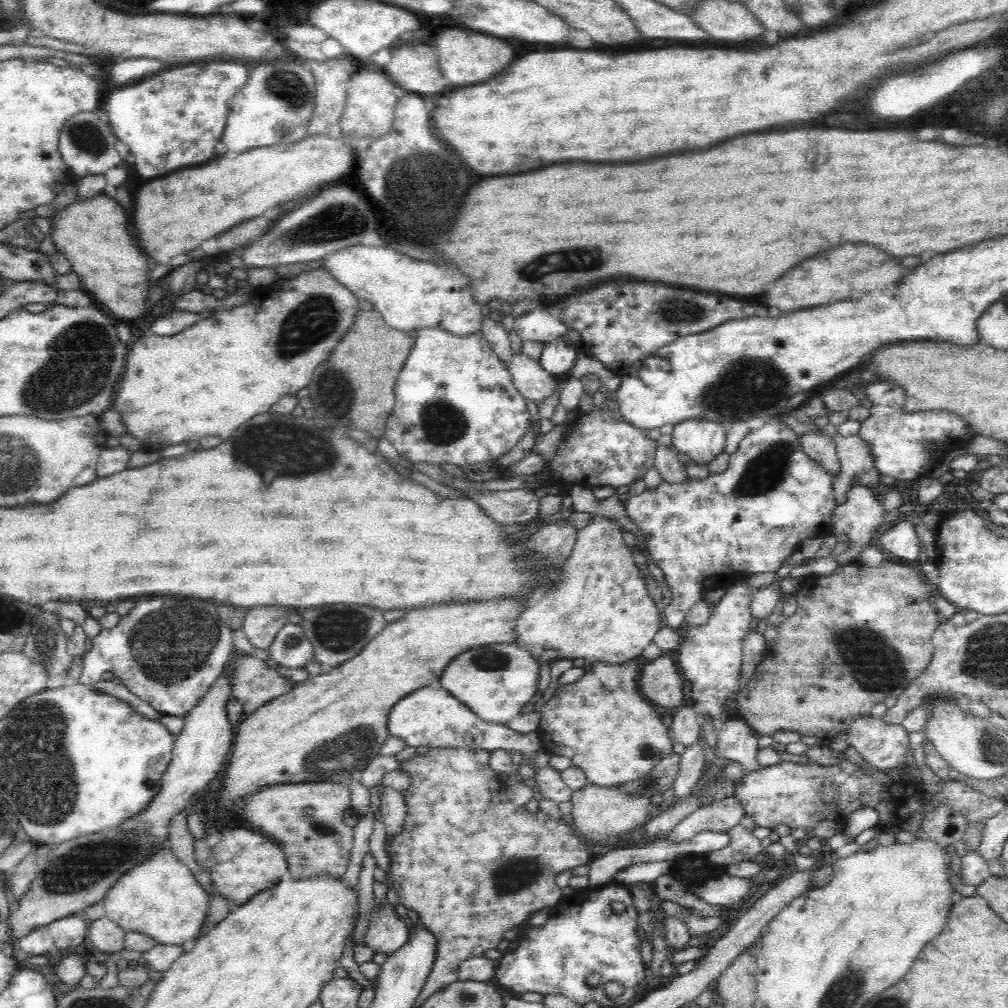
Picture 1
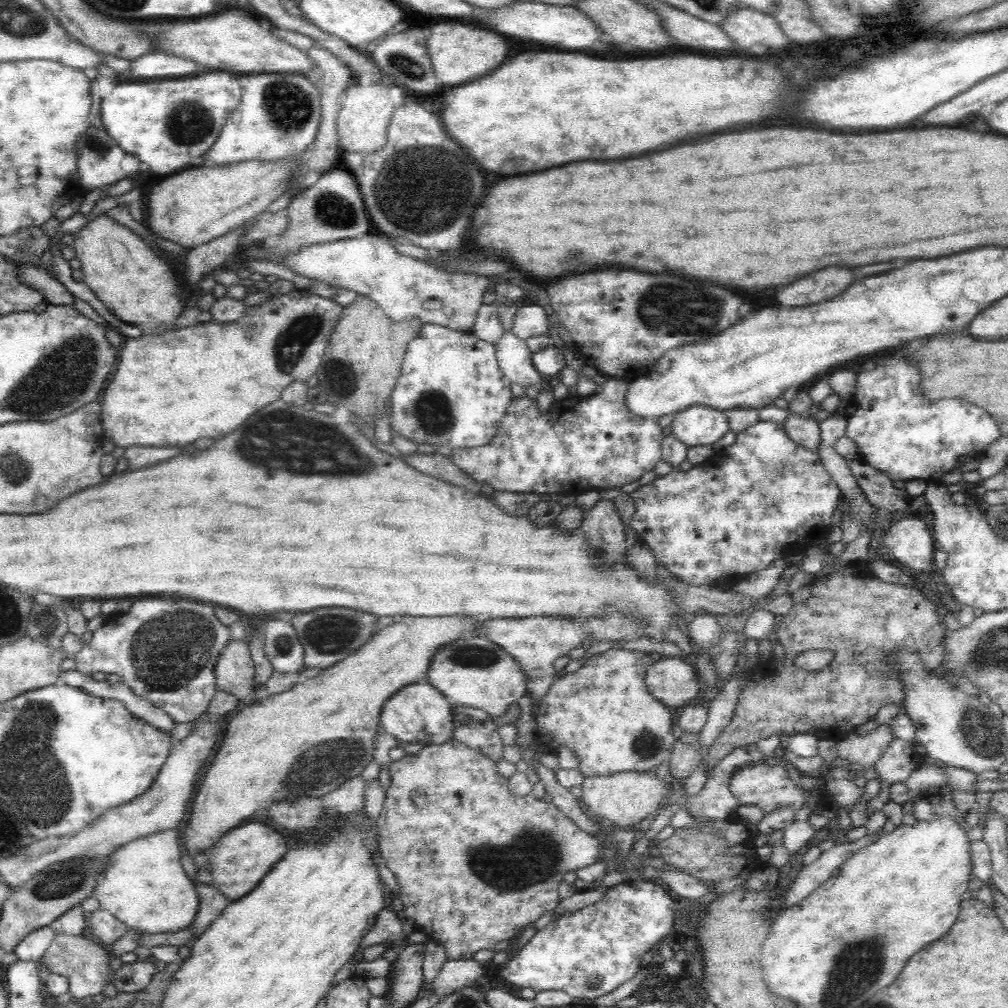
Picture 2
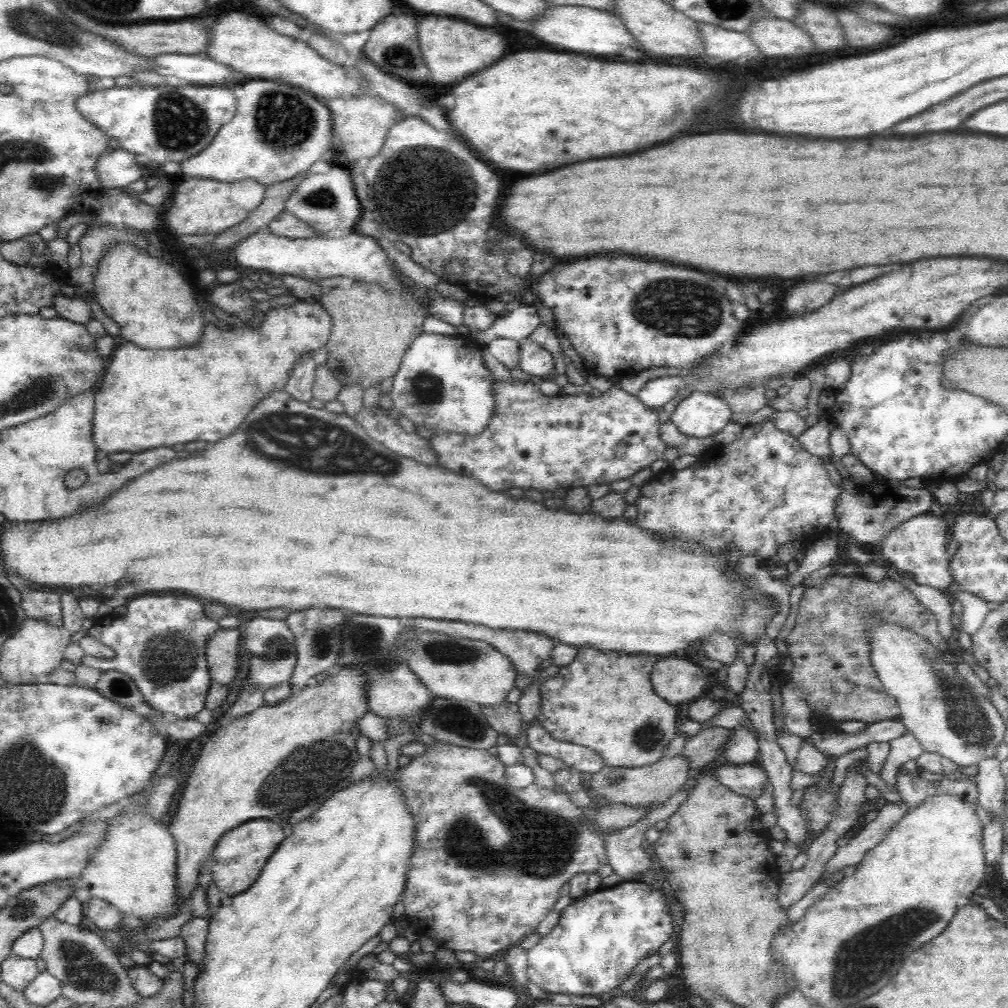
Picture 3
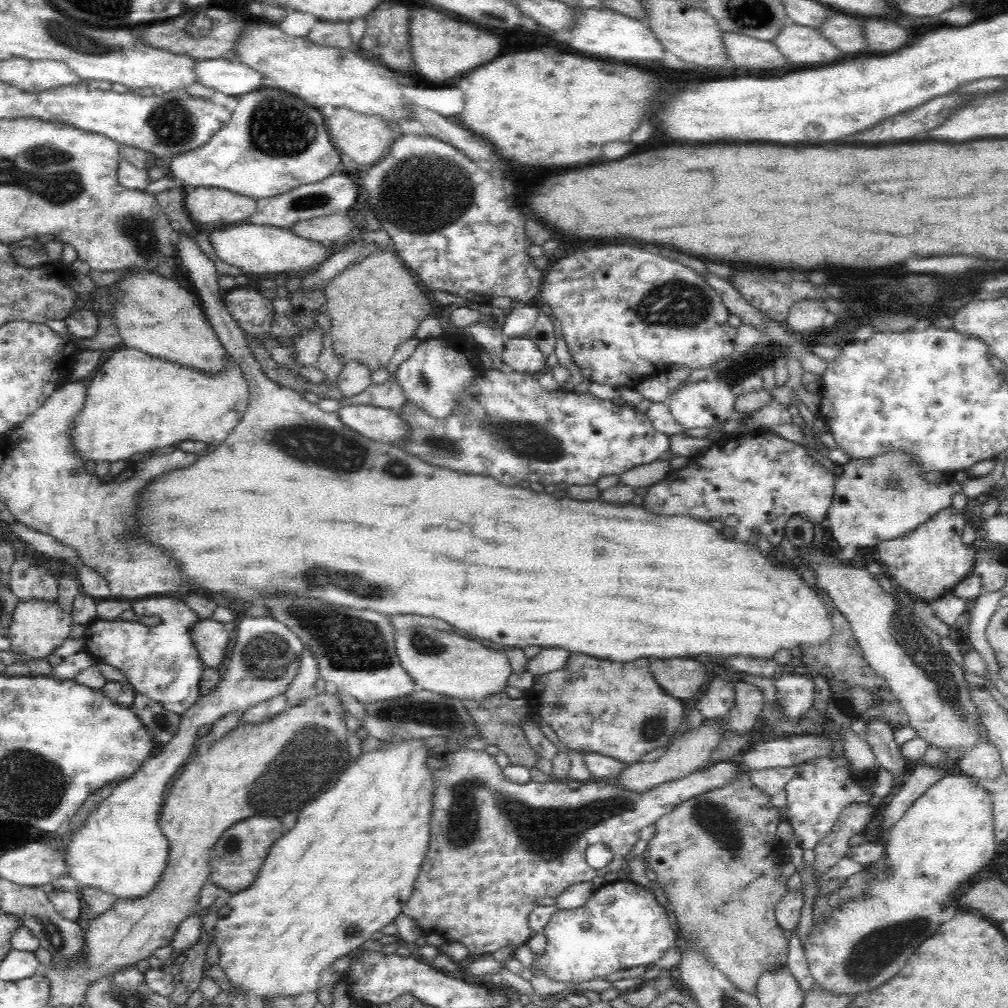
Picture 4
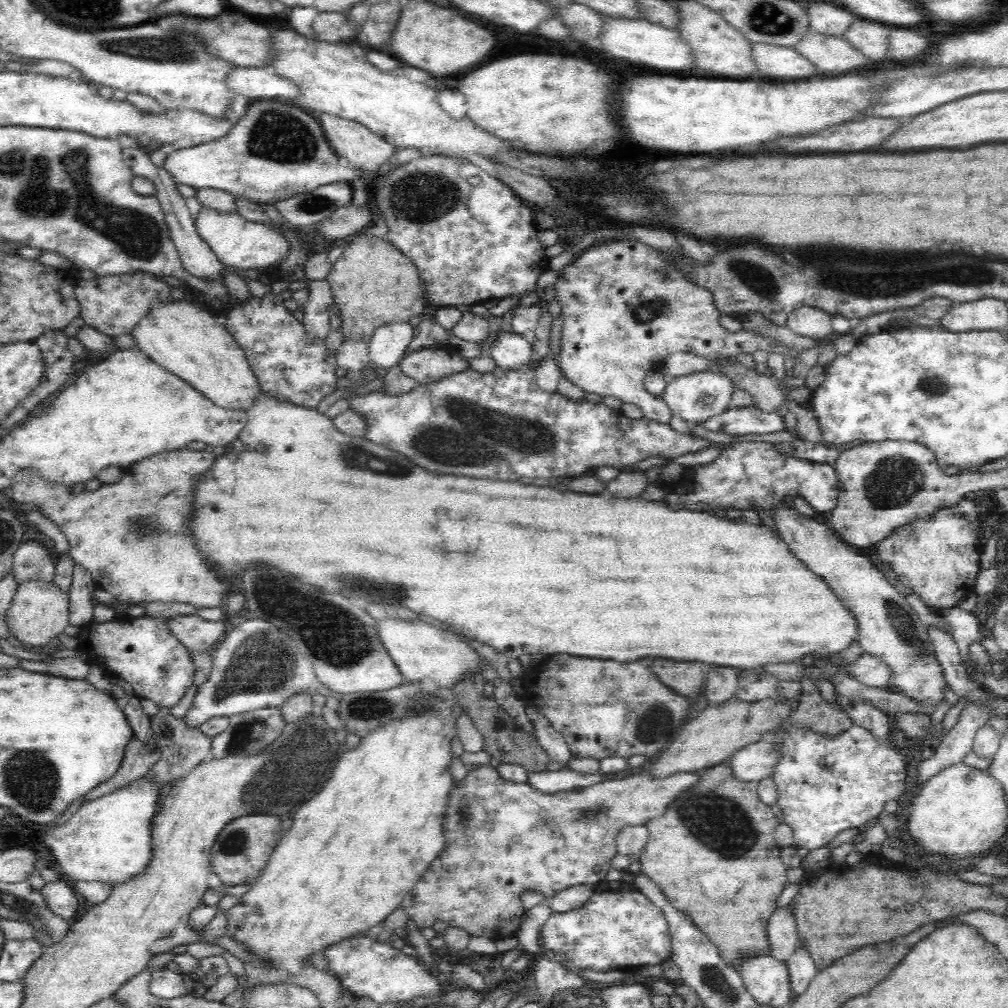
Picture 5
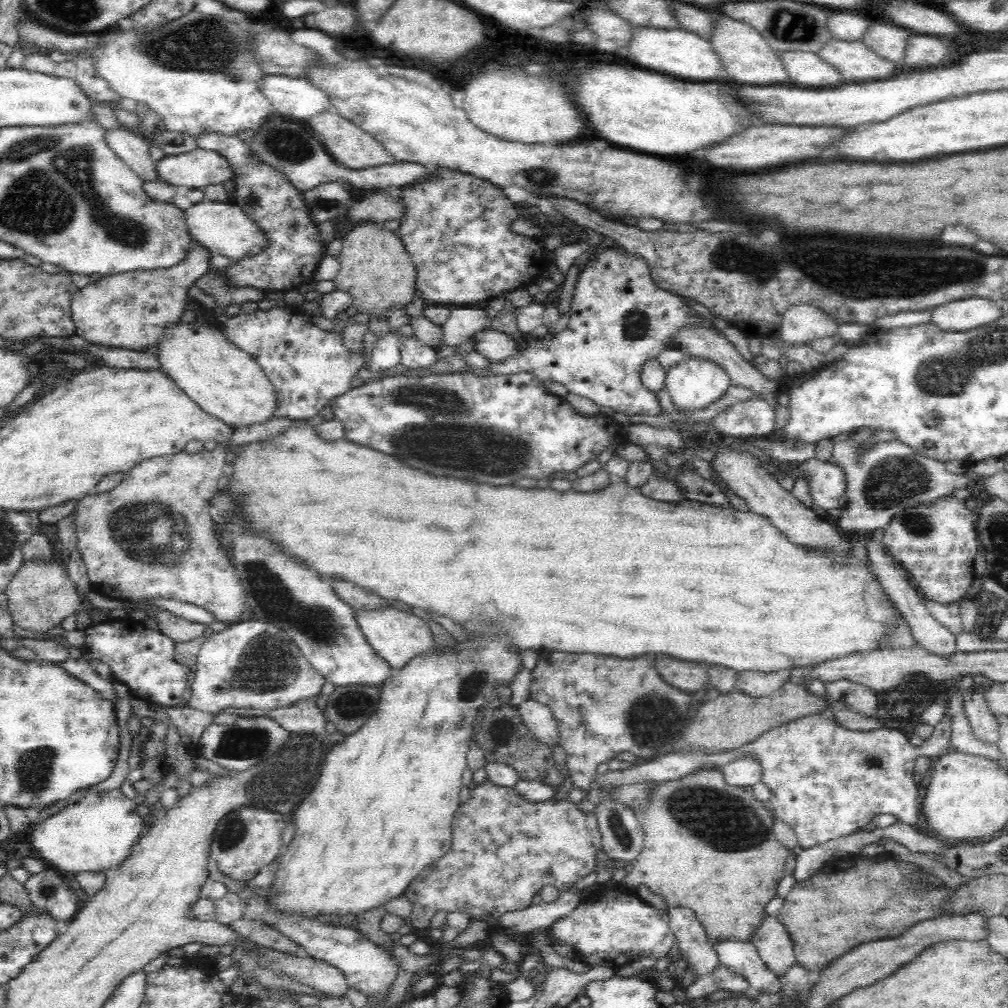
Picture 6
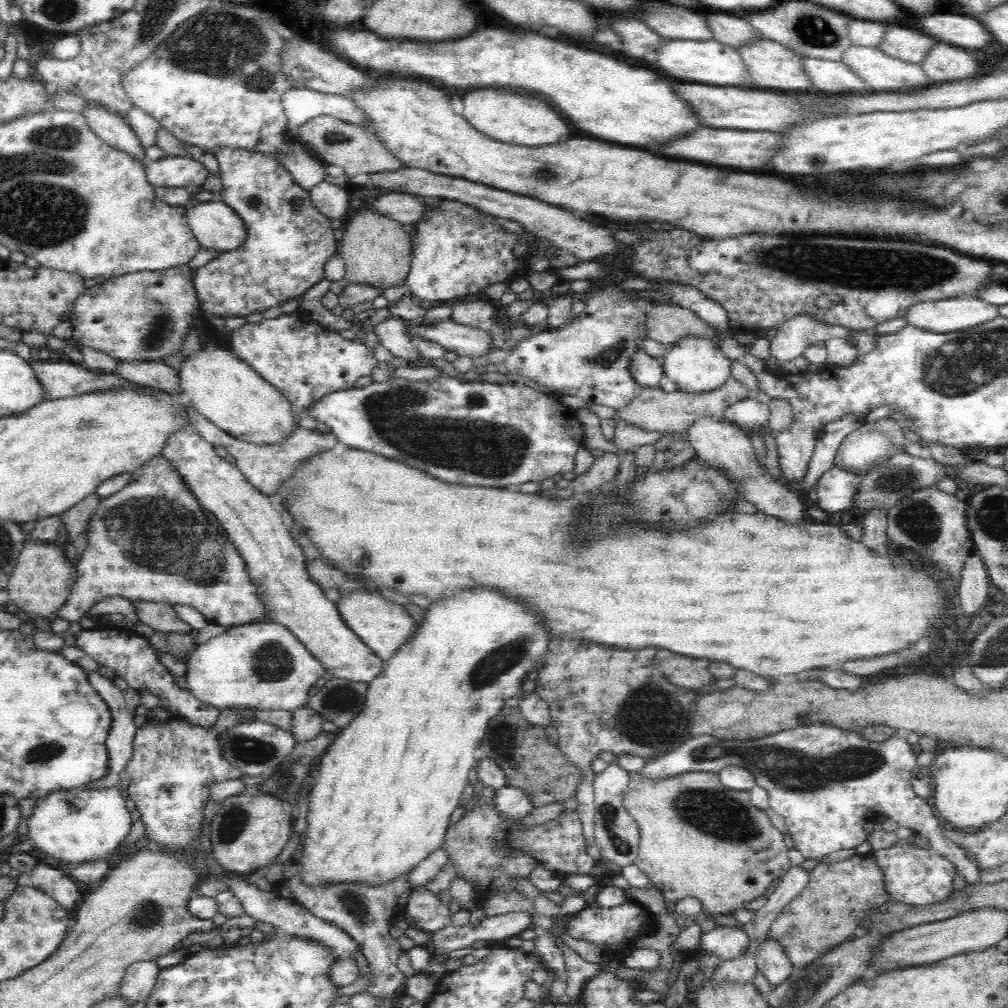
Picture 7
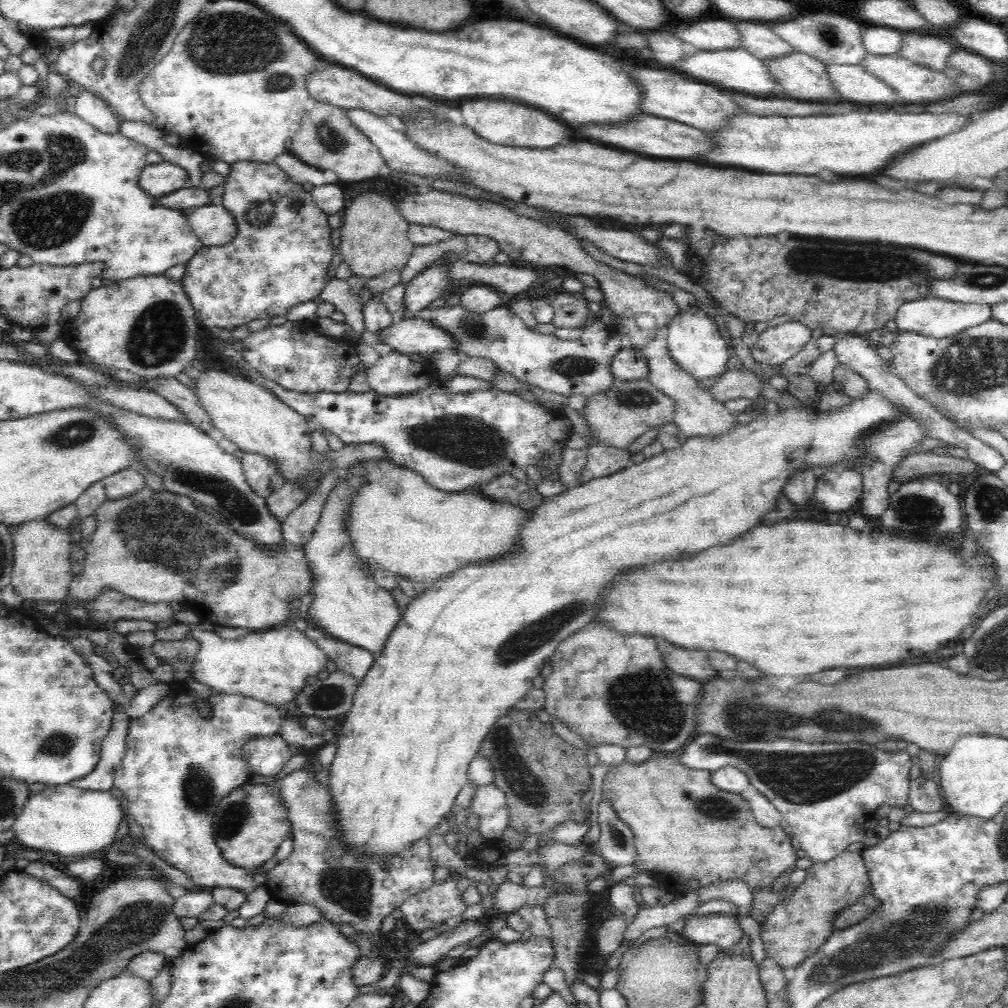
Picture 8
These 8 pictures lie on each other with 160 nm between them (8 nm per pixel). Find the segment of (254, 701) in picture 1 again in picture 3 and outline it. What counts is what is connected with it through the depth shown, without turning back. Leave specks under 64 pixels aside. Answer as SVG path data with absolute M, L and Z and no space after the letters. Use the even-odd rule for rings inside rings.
M218 629L208 641L206 647L207 665L211 682L230 686L239 670L238 650L240 643L238 629Z

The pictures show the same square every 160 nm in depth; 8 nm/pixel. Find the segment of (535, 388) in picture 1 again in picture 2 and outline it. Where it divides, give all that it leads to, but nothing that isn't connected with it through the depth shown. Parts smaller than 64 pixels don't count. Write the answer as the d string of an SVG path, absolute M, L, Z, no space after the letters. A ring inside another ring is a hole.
M505 331L495 347L500 370L510 383L520 384L525 390L543 389L543 376L534 367L527 341L520 340L512 331Z

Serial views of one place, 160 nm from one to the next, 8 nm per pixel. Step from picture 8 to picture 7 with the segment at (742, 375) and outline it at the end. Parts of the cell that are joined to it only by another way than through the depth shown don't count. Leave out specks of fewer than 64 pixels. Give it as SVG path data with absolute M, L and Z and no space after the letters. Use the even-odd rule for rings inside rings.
M730 378L722 386L716 387L716 390L700 394L690 394L682 391L673 391L666 393L660 388L643 388L636 395L636 398L618 409L618 416L642 430L648 432L662 433L682 433L686 432L700 417L720 418L724 411L733 404L741 400L748 399L748 389L744 384Z

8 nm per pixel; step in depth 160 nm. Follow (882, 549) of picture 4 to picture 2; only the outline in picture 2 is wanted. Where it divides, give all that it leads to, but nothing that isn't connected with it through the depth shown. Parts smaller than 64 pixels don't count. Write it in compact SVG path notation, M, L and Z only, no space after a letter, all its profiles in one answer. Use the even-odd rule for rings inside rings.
M916 518L896 521L885 531L883 541L889 561L900 562L912 570L935 571L932 562L936 548L927 522Z

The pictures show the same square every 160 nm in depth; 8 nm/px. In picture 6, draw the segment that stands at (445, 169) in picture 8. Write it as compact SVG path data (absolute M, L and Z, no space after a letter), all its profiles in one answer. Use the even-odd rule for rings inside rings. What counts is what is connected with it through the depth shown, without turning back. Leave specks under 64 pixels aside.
M264 74L256 87L275 112L296 120L307 122L320 112L330 111L328 95L304 78Z

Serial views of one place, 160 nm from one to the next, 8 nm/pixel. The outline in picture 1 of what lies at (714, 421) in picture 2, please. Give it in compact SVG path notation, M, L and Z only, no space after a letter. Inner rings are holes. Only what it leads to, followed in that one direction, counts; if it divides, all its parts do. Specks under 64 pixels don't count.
M688 419L672 428L672 446L686 454L689 463L708 466L716 455L725 452L727 428L704 419Z

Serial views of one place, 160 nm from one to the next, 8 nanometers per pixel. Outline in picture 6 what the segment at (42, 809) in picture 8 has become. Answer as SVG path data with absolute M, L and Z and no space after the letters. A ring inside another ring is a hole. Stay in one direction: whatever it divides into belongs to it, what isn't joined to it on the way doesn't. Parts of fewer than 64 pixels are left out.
M114 788L108 792L94 796L86 795L73 805L68 805L61 812L49 816L43 821L39 821L32 833L32 845L40 852L43 859L52 862L56 868L62 872L106 872L116 870L126 862L134 850L134 846L140 842L142 826L144 821L142 816L136 811L138 804L134 798L126 796L121 788Z

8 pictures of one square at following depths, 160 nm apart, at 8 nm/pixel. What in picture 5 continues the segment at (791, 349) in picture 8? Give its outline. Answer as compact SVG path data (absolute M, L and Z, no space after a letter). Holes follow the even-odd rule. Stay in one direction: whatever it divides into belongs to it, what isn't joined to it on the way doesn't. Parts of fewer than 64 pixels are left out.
M802 306L788 315L786 326L794 334L818 340L831 333L831 315L810 306Z

